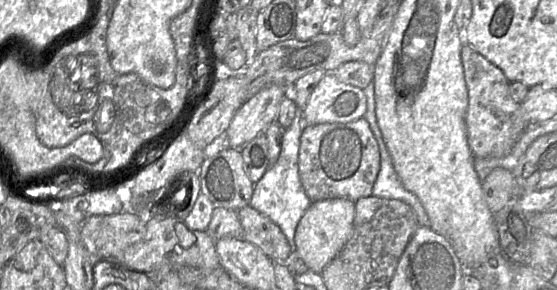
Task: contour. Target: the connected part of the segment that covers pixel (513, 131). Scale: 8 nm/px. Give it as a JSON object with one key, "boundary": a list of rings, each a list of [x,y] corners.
{"boundary":[[[463,44],[461,58],[468,89],[466,128],[474,157],[504,157],[519,141],[528,124],[520,103],[510,93],[510,81],[504,72],[478,53],[470,44]]]}

